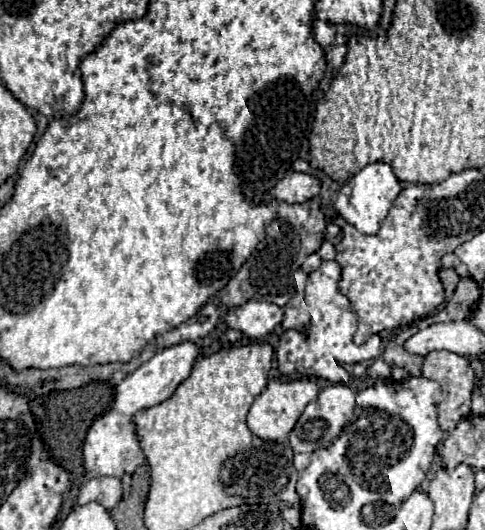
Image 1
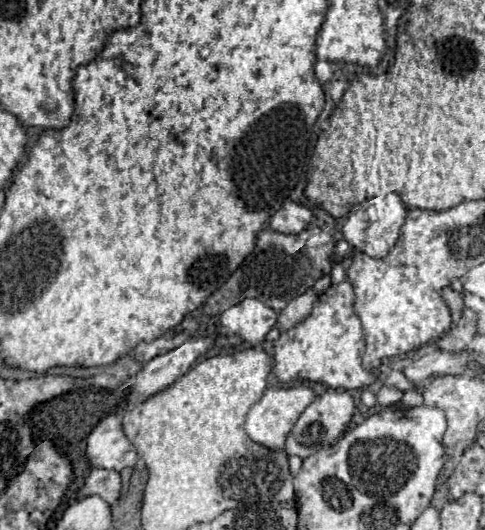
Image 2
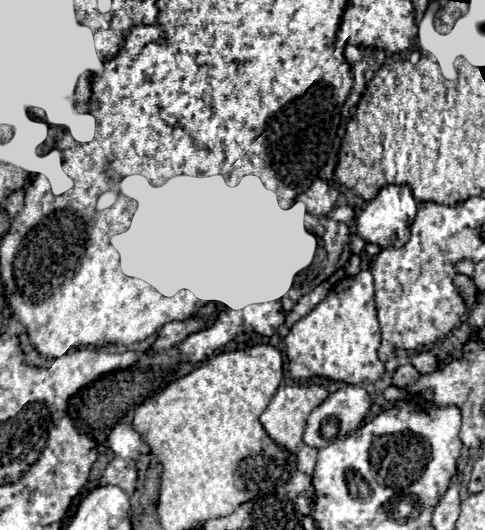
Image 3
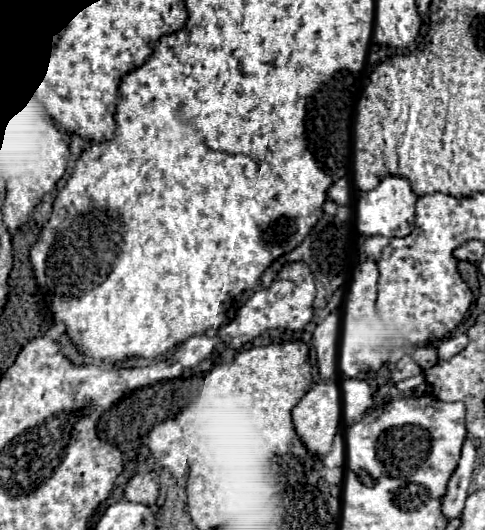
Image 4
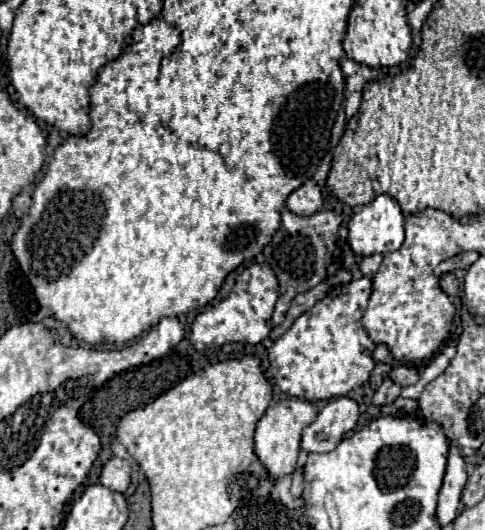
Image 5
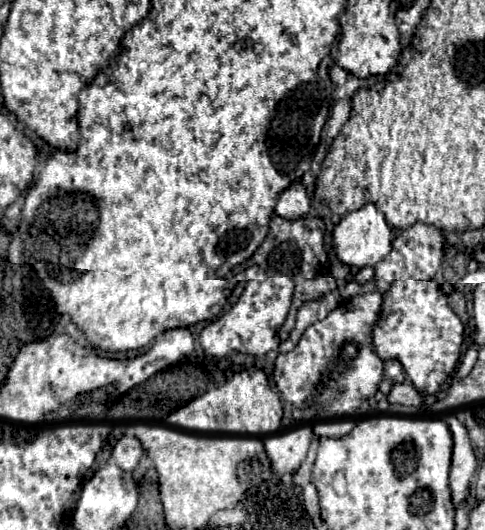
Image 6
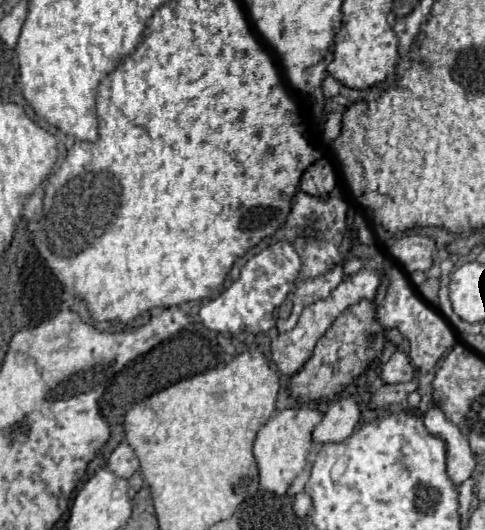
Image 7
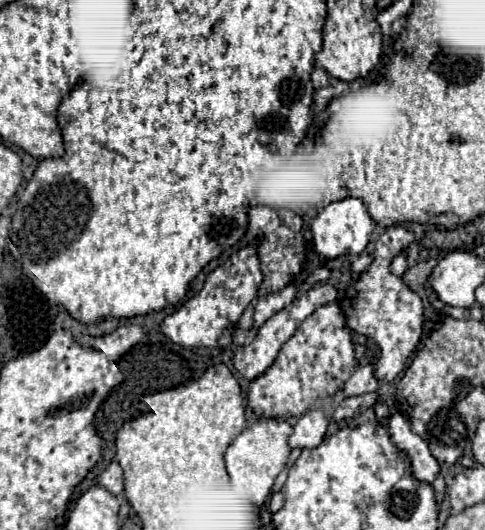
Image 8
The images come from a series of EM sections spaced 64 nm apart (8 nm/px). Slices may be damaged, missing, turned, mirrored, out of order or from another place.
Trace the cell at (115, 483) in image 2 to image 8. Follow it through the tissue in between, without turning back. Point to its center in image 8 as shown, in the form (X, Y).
(112, 478)

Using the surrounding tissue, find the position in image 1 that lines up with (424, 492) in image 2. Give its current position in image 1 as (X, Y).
(419, 467)

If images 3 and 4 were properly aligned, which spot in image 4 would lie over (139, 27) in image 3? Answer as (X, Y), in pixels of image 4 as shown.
(168, 32)

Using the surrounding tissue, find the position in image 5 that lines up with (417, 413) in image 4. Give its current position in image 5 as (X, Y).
(406, 429)

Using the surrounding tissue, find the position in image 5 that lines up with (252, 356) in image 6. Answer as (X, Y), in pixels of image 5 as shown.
(240, 345)

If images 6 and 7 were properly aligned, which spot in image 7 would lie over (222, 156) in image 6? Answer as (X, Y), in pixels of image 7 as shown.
(244, 138)

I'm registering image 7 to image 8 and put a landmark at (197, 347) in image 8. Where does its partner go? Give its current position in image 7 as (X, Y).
(232, 333)

